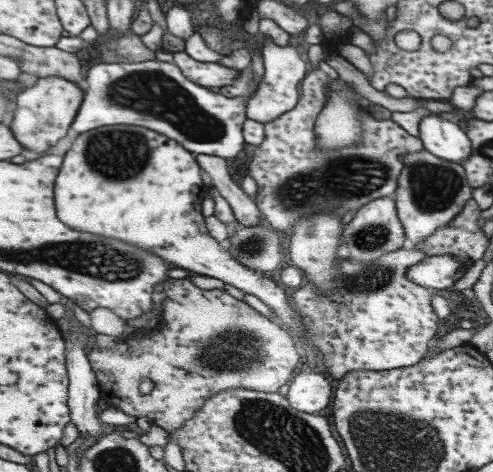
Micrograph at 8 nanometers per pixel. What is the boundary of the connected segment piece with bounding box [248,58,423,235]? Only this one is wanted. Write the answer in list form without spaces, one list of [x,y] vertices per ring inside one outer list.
[[[324,58],[322,59],[317,66],[317,69],[311,71],[305,79],[303,79],[303,84],[301,84],[300,92],[301,92],[301,100],[299,104],[292,110],[285,114],[279,116],[279,118],[275,118],[273,122],[268,122],[264,125],[264,134],[265,139],[260,145],[257,145],[257,149],[253,151],[253,156],[251,162],[248,165],[249,173],[258,185],[257,195],[255,197],[255,201],[259,211],[262,213],[262,219],[267,222],[271,228],[282,232],[285,235],[289,235],[290,232],[295,228],[295,226],[306,217],[313,217],[314,214],[340,214],[341,217],[347,212],[351,212],[351,210],[358,210],[360,207],[363,207],[365,204],[368,204],[370,201],[376,200],[377,198],[389,197],[395,194],[395,191],[399,188],[397,186],[397,181],[399,180],[400,170],[404,168],[403,156],[405,154],[413,154],[419,152],[423,148],[423,143],[421,139],[417,136],[411,136],[408,132],[405,132],[399,125],[395,124],[395,122],[391,121],[390,118],[386,116],[386,114],[380,114],[377,117],[371,114],[365,114],[365,116],[361,117],[361,126],[364,127],[364,136],[361,137],[361,141],[357,143],[357,145],[349,145],[349,147],[341,147],[341,149],[331,149],[331,151],[325,151],[325,149],[321,149],[319,147],[319,143],[317,143],[317,133],[316,133],[316,123],[317,118],[320,116],[322,110],[329,102],[329,86],[331,86],[331,82],[335,82],[335,80],[339,80],[340,74],[327,62]]]

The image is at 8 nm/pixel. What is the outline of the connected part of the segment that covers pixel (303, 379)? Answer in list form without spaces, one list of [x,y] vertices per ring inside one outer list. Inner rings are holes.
[[[301,371],[289,384],[286,397],[297,410],[317,414],[334,398],[333,386],[322,373]]]

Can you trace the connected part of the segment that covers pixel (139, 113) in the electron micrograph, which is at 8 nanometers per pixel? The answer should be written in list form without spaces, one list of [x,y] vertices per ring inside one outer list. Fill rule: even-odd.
[[[262,45],[251,51],[251,58],[255,70],[251,87],[243,95],[231,98],[189,80],[177,63],[159,60],[97,63],[86,75],[88,89],[72,129],[80,135],[103,126],[135,125],[175,139],[196,156],[235,158],[245,148],[243,124],[248,118],[247,102],[265,74]]]

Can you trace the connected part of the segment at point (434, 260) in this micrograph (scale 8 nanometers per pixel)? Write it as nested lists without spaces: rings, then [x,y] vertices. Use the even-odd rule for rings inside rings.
[[[426,256],[408,270],[407,277],[419,286],[443,290],[459,280],[465,270],[455,256]]]

